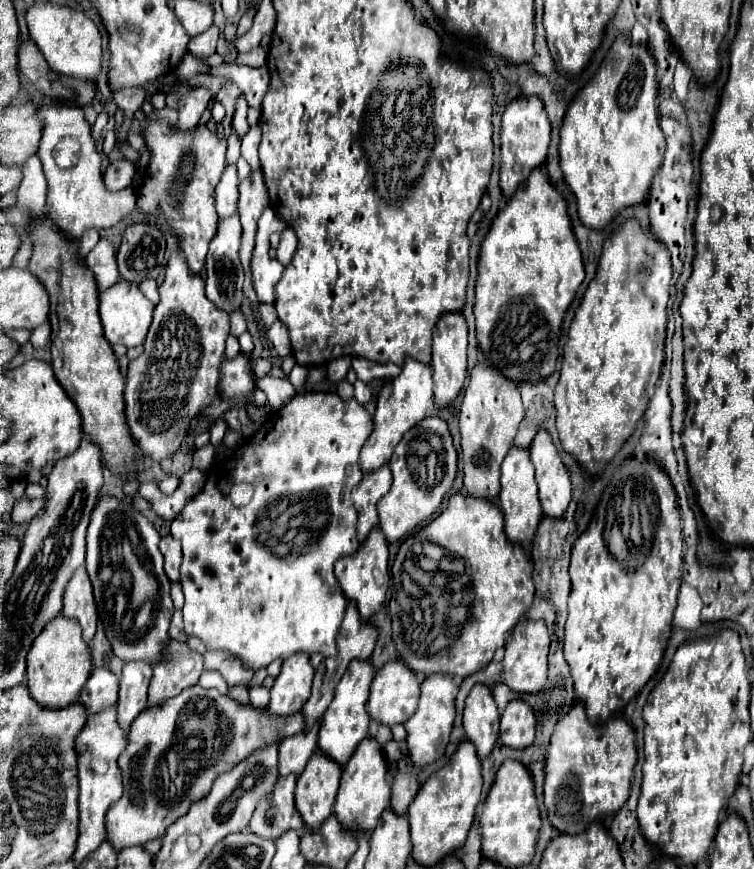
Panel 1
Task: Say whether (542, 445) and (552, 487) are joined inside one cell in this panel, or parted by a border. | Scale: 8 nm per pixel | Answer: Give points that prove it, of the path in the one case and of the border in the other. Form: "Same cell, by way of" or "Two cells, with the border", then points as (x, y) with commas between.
Same cell, by way of (549, 466)

